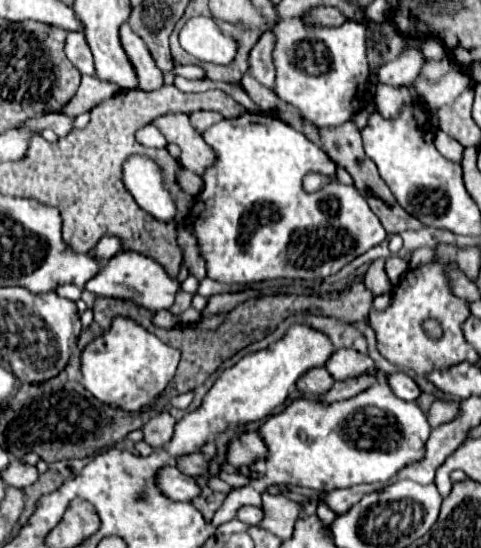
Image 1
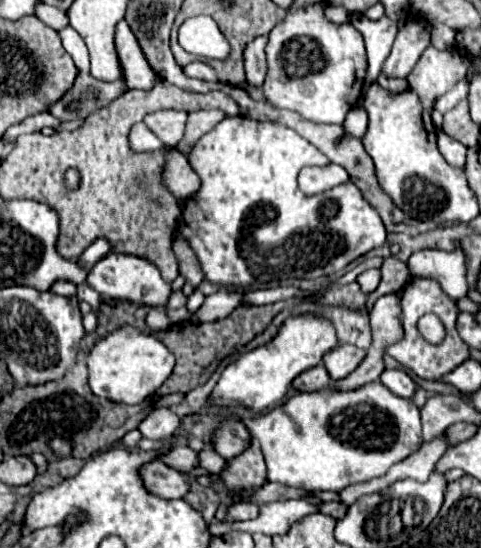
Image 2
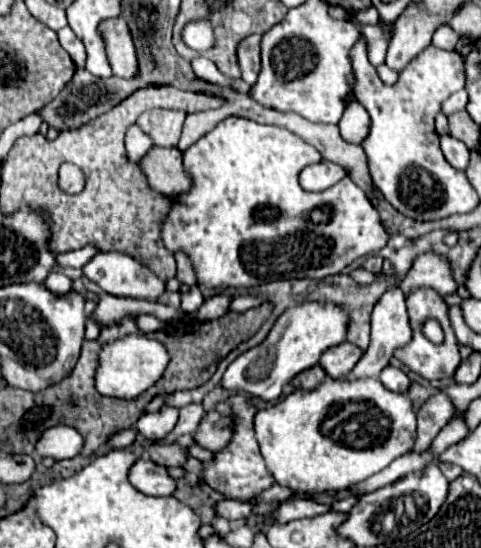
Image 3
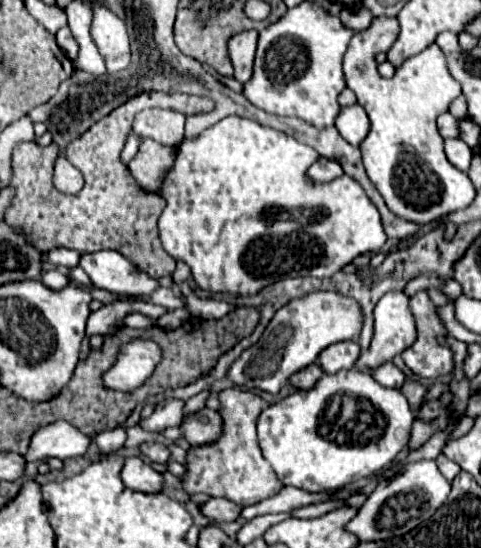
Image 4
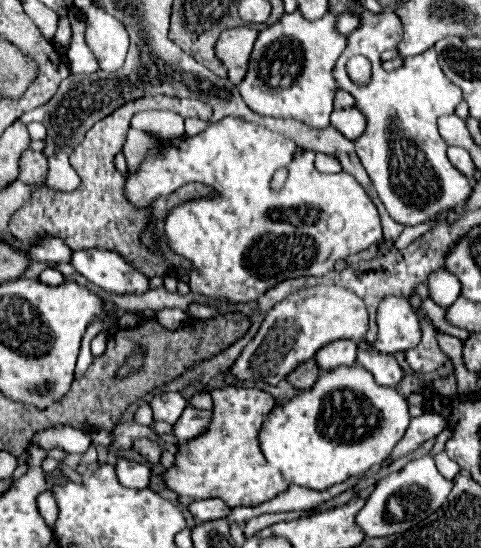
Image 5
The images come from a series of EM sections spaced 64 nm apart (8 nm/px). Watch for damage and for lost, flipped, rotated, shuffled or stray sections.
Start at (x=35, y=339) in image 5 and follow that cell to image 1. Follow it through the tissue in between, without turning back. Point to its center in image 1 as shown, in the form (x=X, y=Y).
(x=36, y=333)

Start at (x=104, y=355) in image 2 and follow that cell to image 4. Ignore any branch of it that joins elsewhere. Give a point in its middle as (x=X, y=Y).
(x=137, y=361)

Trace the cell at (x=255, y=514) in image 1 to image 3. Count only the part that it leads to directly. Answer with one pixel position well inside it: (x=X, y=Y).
(x=232, y=510)

